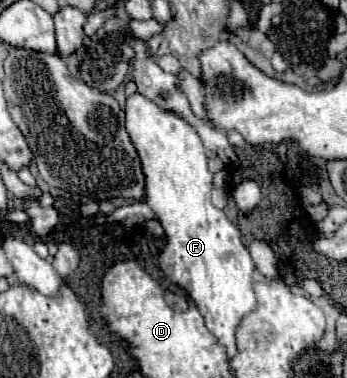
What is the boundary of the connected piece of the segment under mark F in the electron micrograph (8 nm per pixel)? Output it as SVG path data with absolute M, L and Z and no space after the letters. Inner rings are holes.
M134 92L126 98L126 130L138 150L138 156L142 160L142 170L146 176L146 204L156 212L160 224L166 230L168 244L158 256L160 270L168 276L170 282L176 282L182 286L194 304L200 308L202 316L206 318L208 330L228 348L228 354L236 354L236 326L240 320L250 314L256 308L256 298L252 290L254 282L254 262L250 252L240 240L240 230L236 224L232 224L222 210L218 210L210 202L212 192L212 174L208 170L208 156L206 148L192 124L178 116L176 112L168 112L160 108L158 104L152 104L146 96L140 92Z

